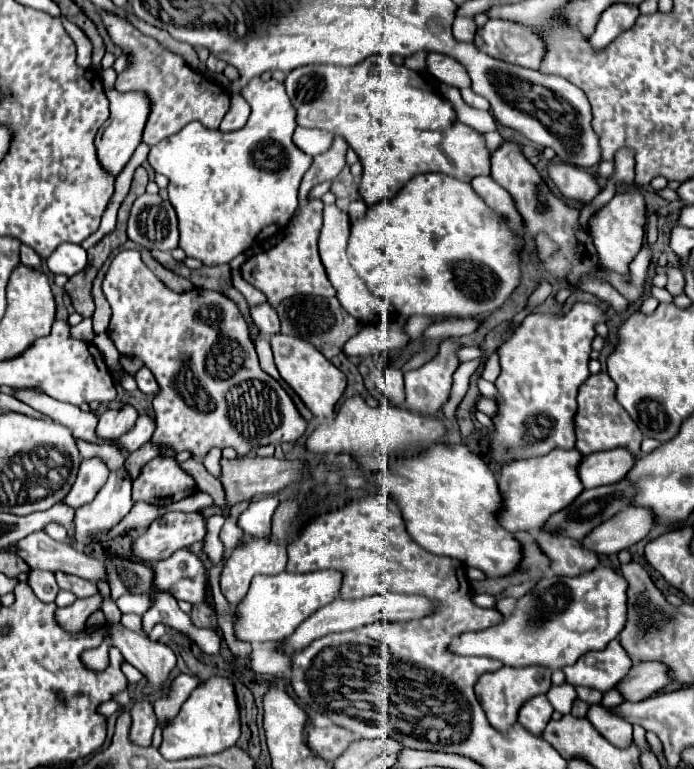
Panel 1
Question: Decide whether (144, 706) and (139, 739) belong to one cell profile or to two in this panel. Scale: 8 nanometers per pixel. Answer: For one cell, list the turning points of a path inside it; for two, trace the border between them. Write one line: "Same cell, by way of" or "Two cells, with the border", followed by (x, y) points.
Same cell, by way of (142, 737)

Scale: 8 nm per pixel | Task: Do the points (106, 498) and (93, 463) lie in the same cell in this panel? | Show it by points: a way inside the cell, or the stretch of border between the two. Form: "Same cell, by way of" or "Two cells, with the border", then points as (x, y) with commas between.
Two cells, with the border (75, 511), (94, 500), (96, 494), (102, 489), (107, 477), (111, 473)

